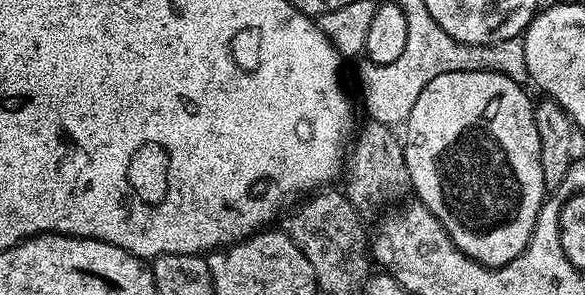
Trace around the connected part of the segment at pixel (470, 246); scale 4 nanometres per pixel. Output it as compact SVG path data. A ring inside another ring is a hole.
M496 71L443 73L439 77L434 77L433 81L429 81L425 89L421 90L421 95L417 97L416 104L413 105L412 112L409 113L405 122L405 129L407 129L407 132L402 132L401 135L403 152L405 153L405 165L409 169L411 191L413 192L414 198L418 200L418 202L425 204L429 209L429 213L433 213L433 217L437 217L437 221L441 221L441 225L445 229L445 233L453 241L453 245L457 245L457 249L461 249L461 253L465 253L470 259L477 261L483 267L504 267L509 261L513 261L513 257L517 257L523 252L525 245L529 245L529 237L537 225L537 213L540 211L541 205L545 201L545 196L548 194L547 186L543 180L543 174L541 173L541 141L537 137L537 121L535 120L533 99L530 99L523 90L525 90L524 84L513 81L509 77L505 77Z

